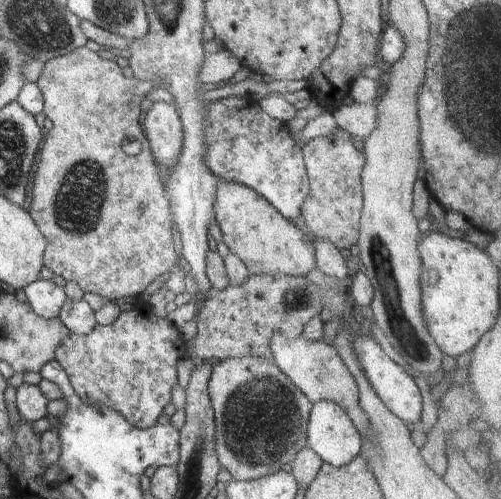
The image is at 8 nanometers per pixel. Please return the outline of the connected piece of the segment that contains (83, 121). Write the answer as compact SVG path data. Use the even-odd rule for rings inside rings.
M86 45L70 51L66 55L60 55L50 59L44 64L42 75L36 82L38 89L43 95L43 113L52 121L53 127L46 135L46 142L43 145L41 157L44 157L36 167L36 176L34 177L34 187L32 187L32 201L30 203L29 214L32 216L34 223L46 238L47 244L43 255L44 266L48 267L54 275L60 275L66 279L67 283L76 283L80 286L83 293L97 293L102 295L105 301L113 303L131 299L135 301L140 298L141 293L152 281L158 279L161 275L170 272L174 265L178 263L179 256L174 250L173 221L169 210L169 201L165 193L164 180L160 175L159 168L154 163L154 157L148 145L148 139L142 126L142 116L144 112L140 108L141 101L145 95L148 95L153 89L160 88L162 79L152 79L152 81L140 81L134 76L125 77L122 68L113 60L107 60L91 50ZM126 137L134 137L140 141L142 151L134 156L128 156L122 151L122 141Z

